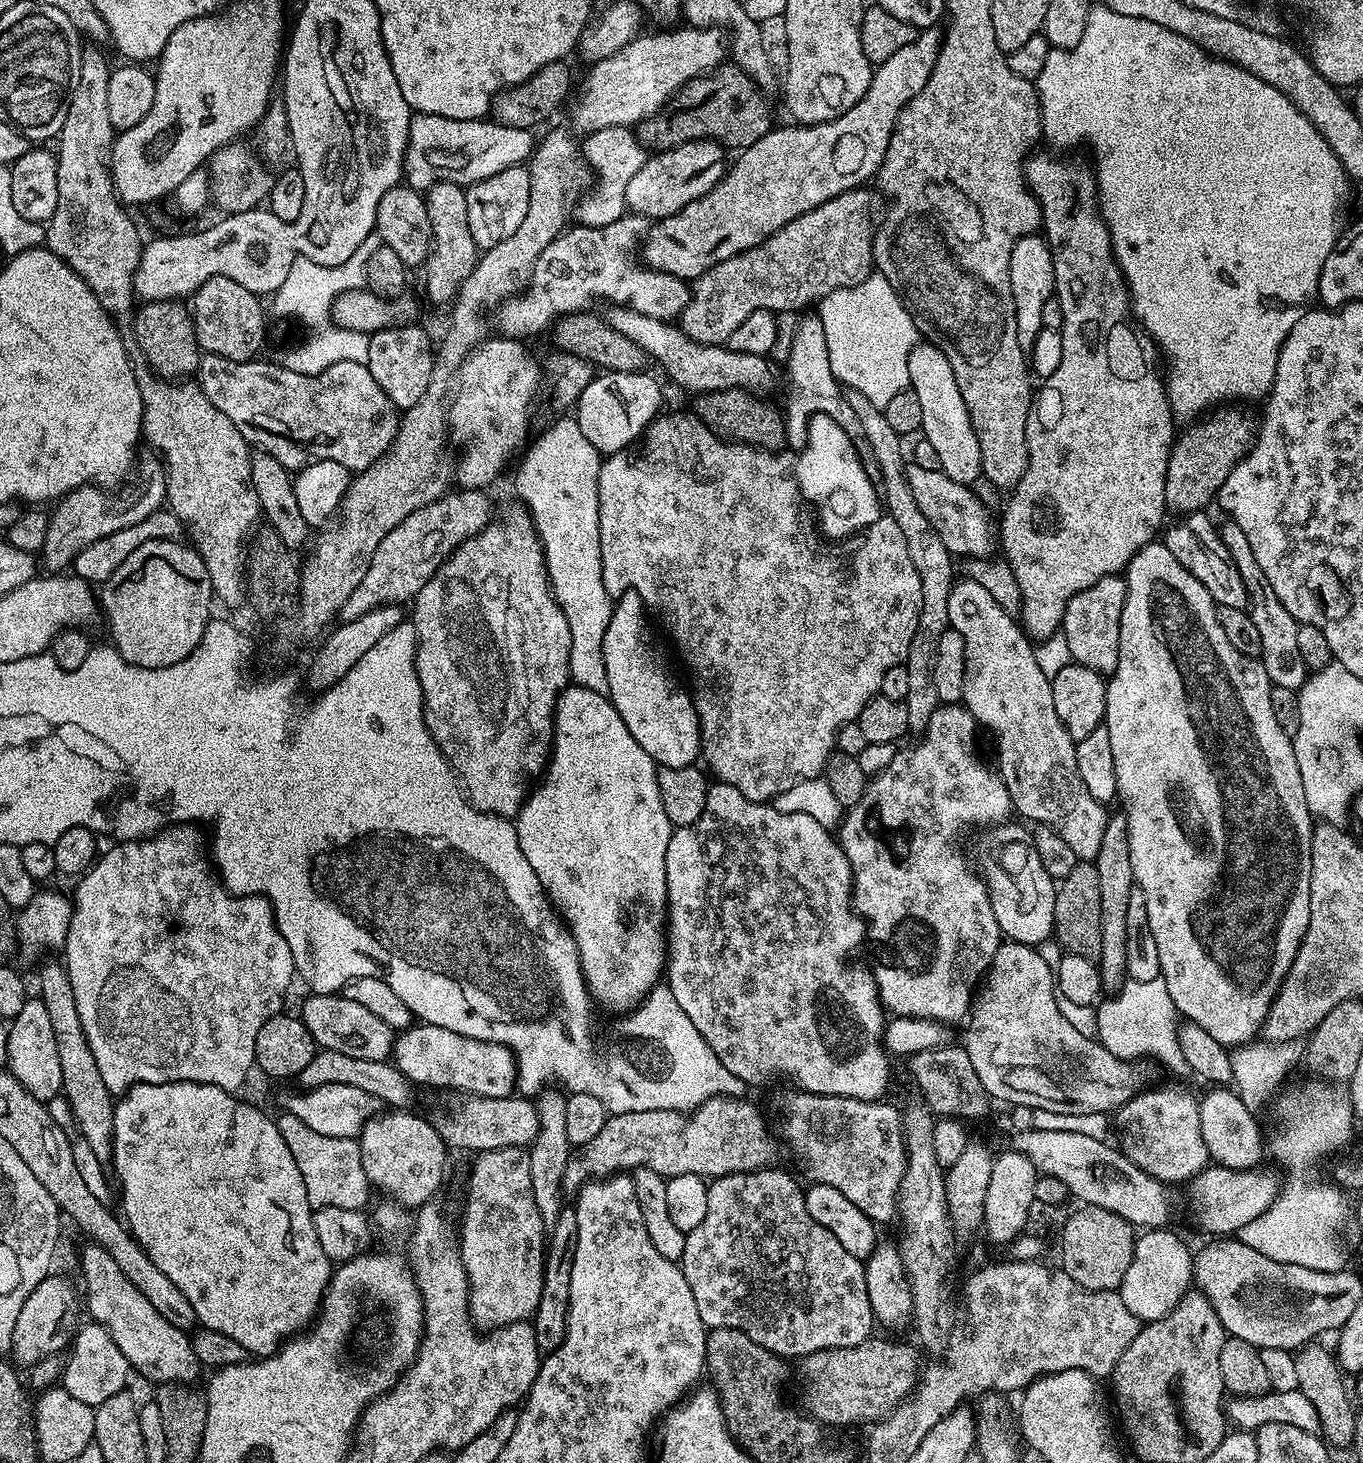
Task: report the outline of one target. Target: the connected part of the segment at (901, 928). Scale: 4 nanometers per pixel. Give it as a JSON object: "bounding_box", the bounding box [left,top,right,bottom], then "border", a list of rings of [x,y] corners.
{"bounding_box":[838,704,1014,1026],"border":[[[945,704],[937,708],[928,727],[917,739],[921,740],[913,748],[900,750],[885,772],[873,775],[869,779],[868,789],[864,791],[860,801],[843,813],[844,816],[838,824],[840,848],[852,864],[852,899],[855,911],[862,917],[870,940],[880,947],[876,952],[876,968],[874,967],[880,1003],[893,1017],[913,1016],[923,1020],[937,1020],[945,1026],[953,1026],[952,1024],[958,1023],[960,1019],[963,1021],[969,1015],[973,999],[985,979],[985,973],[991,966],[995,952],[1002,943],[1002,933],[998,926],[998,918],[994,918],[994,906],[990,900],[988,886],[984,882],[983,875],[973,865],[973,869],[968,865],[968,860],[960,849],[960,835],[964,832],[964,824],[999,826],[1014,812],[1008,788],[1004,785],[1004,779],[1000,777],[999,771],[995,767],[987,768],[976,753],[976,731],[978,731],[976,719],[968,713],[967,708],[960,704]]]}

